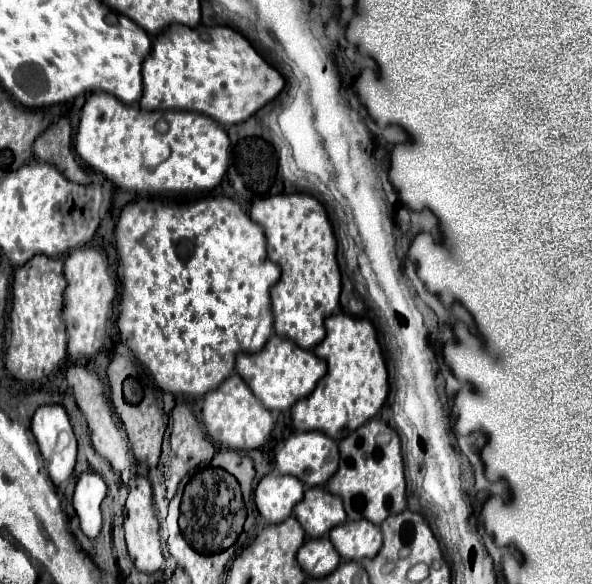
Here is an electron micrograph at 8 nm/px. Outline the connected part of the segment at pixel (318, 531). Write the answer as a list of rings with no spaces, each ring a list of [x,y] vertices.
[[[322,486],[306,488],[304,500],[294,506],[294,516],[304,528],[306,538],[320,538],[346,520],[342,500]]]

